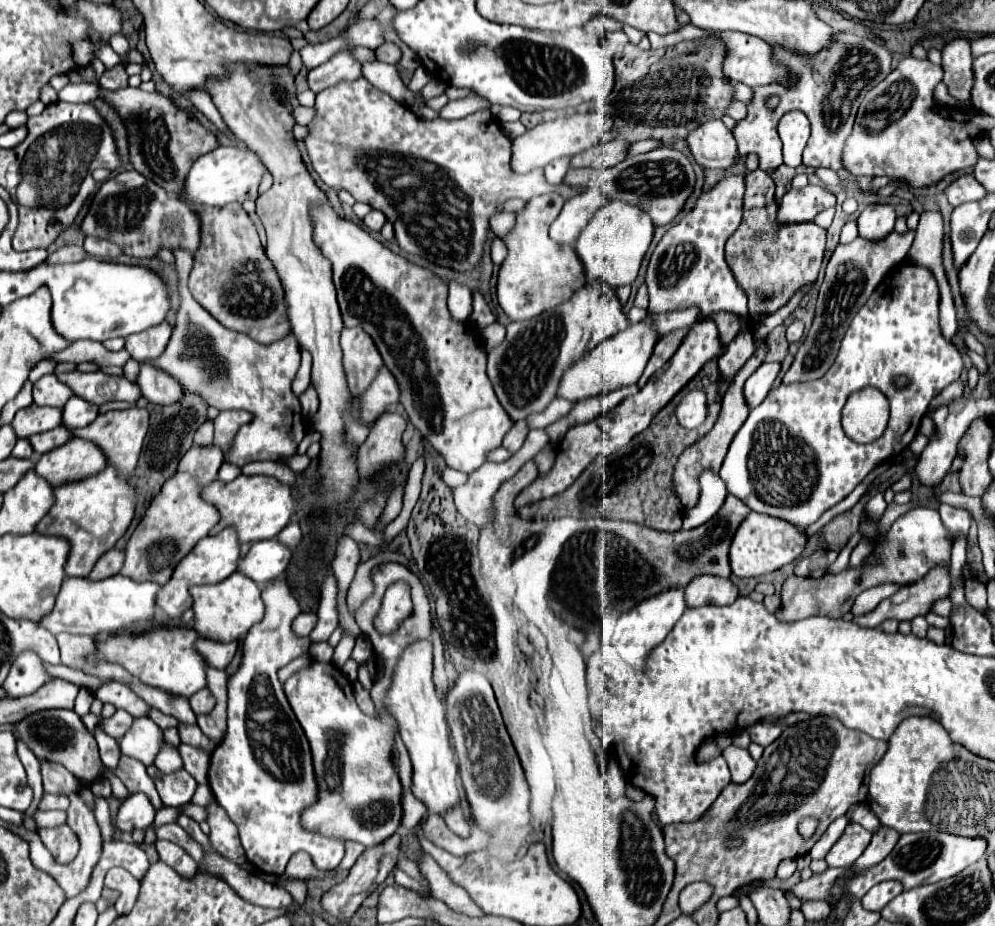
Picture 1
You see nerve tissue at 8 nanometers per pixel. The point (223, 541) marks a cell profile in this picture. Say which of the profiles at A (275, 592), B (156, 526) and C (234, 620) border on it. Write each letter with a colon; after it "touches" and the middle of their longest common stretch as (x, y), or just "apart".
A: apart
B: touches (184, 557)
C: touches (206, 584)

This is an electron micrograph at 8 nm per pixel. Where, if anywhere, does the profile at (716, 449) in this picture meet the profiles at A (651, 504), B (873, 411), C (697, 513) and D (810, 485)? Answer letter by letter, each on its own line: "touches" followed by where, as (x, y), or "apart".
A: touches (684, 450)
B: apart
C: touches (700, 487)
D: touches (732, 440)

